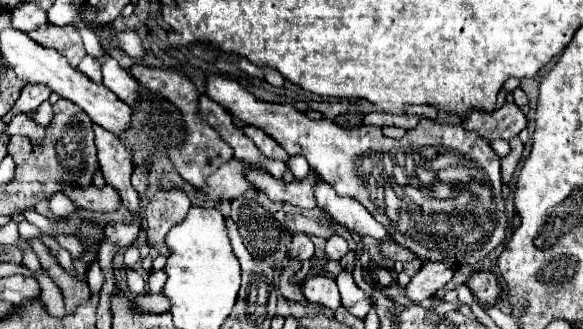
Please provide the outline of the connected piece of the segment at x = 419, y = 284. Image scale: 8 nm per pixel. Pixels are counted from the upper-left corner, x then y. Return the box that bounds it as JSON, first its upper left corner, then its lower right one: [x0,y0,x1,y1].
[404,262,454,304]

